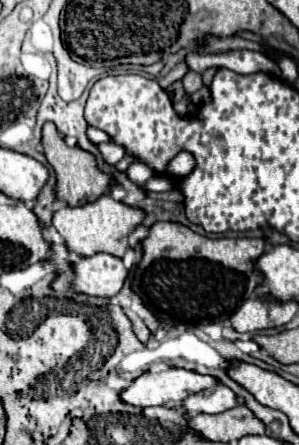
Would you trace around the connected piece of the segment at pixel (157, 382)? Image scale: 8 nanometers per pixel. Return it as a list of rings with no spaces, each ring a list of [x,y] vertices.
[[[169,368],[163,372],[145,372],[129,388],[121,392],[121,402],[131,406],[169,406],[179,408],[179,404],[195,392],[209,388],[217,380],[183,368]]]

